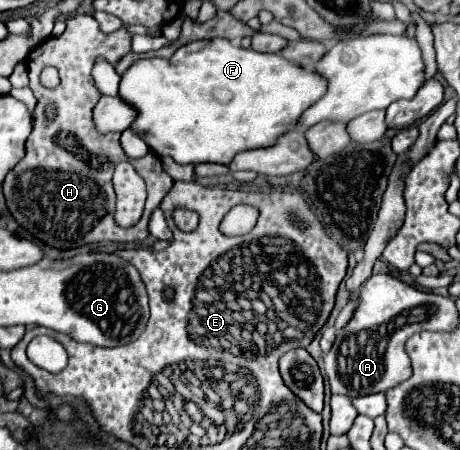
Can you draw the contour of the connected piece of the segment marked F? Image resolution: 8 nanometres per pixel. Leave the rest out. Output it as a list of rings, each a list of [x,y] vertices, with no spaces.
[[[212,38],[212,40],[194,40],[182,48],[176,50],[176,54],[172,54],[170,60],[166,58],[140,58],[136,60],[124,74],[122,74],[122,80],[120,80],[120,86],[118,86],[118,96],[124,98],[124,102],[128,102],[134,110],[136,110],[136,122],[132,122],[130,130],[140,134],[144,138],[144,142],[148,144],[148,148],[158,156],[158,158],[166,158],[170,156],[174,162],[178,164],[202,164],[202,162],[216,162],[216,164],[230,164],[232,158],[238,154],[238,152],[244,152],[244,150],[252,150],[252,148],[264,148],[264,146],[272,146],[272,142],[276,142],[276,138],[280,134],[284,134],[286,130],[294,128],[296,120],[300,118],[300,114],[312,106],[318,98],[322,98],[326,90],[326,82],[324,78],[316,76],[314,72],[306,72],[302,70],[300,66],[284,60],[280,54],[262,54],[262,52],[256,52],[252,48],[240,48],[240,46],[234,46],[230,40],[224,40],[224,38]]]

